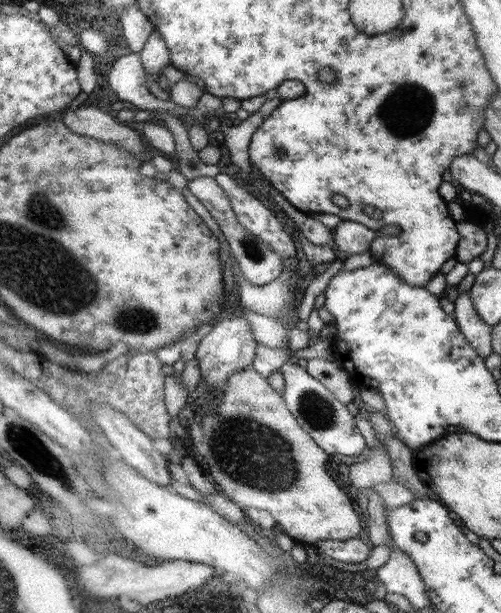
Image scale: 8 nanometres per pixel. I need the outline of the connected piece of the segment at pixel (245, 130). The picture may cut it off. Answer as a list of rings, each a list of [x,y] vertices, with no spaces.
[[[253,112],[240,123],[235,122],[234,125],[222,127],[224,143],[228,149],[231,164],[238,167],[239,172],[251,171],[252,165],[248,158],[248,145],[255,129],[263,123],[263,119],[264,116],[261,113]]]

